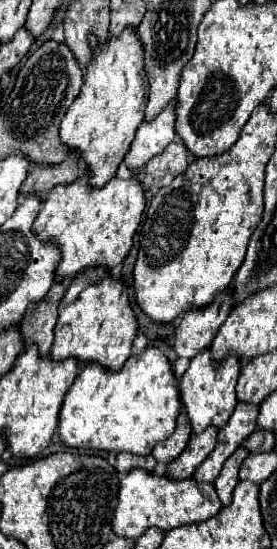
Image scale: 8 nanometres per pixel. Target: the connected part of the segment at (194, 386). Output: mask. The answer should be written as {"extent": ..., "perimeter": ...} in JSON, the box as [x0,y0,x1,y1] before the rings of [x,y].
{"extent":[178,352,240,434],"perimeter":[[[206,352],[190,360],[188,370],[182,374],[178,382],[178,390],[180,390],[182,406],[190,418],[194,434],[204,432],[208,426],[222,428],[228,422],[228,418],[234,412],[234,406],[238,404],[238,400],[234,400],[234,384],[238,380],[238,374],[240,374],[238,360],[226,360],[222,368],[210,368],[210,356],[206,356]]]}

